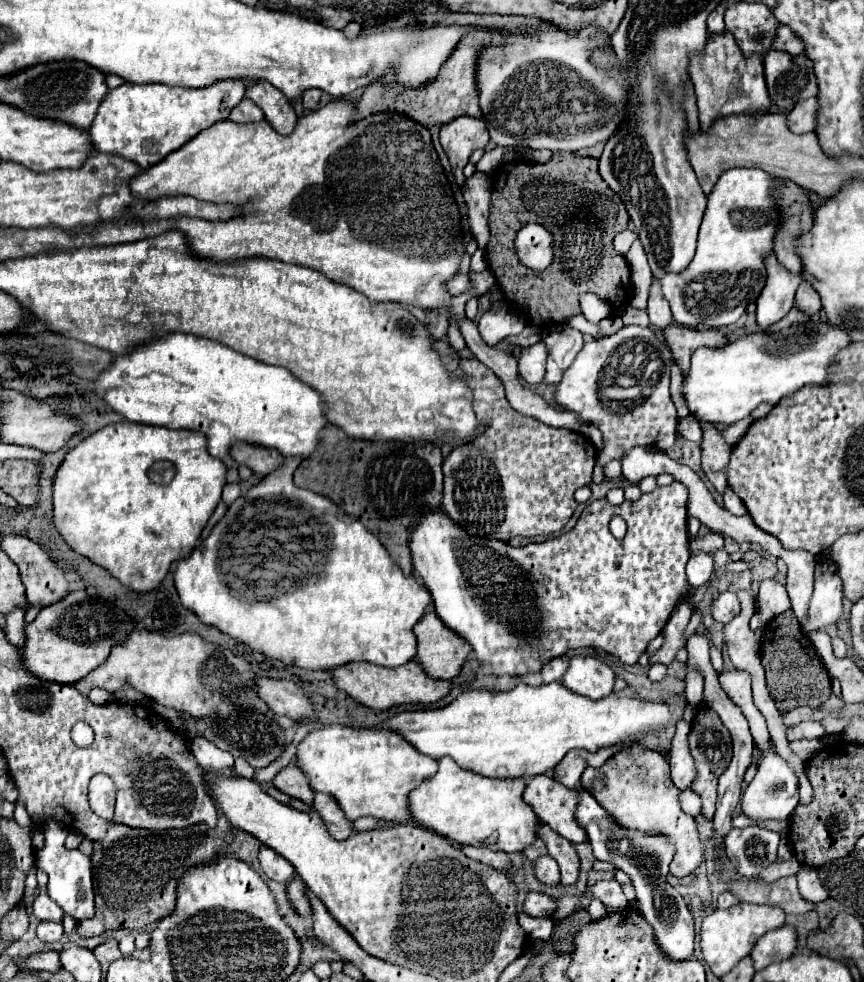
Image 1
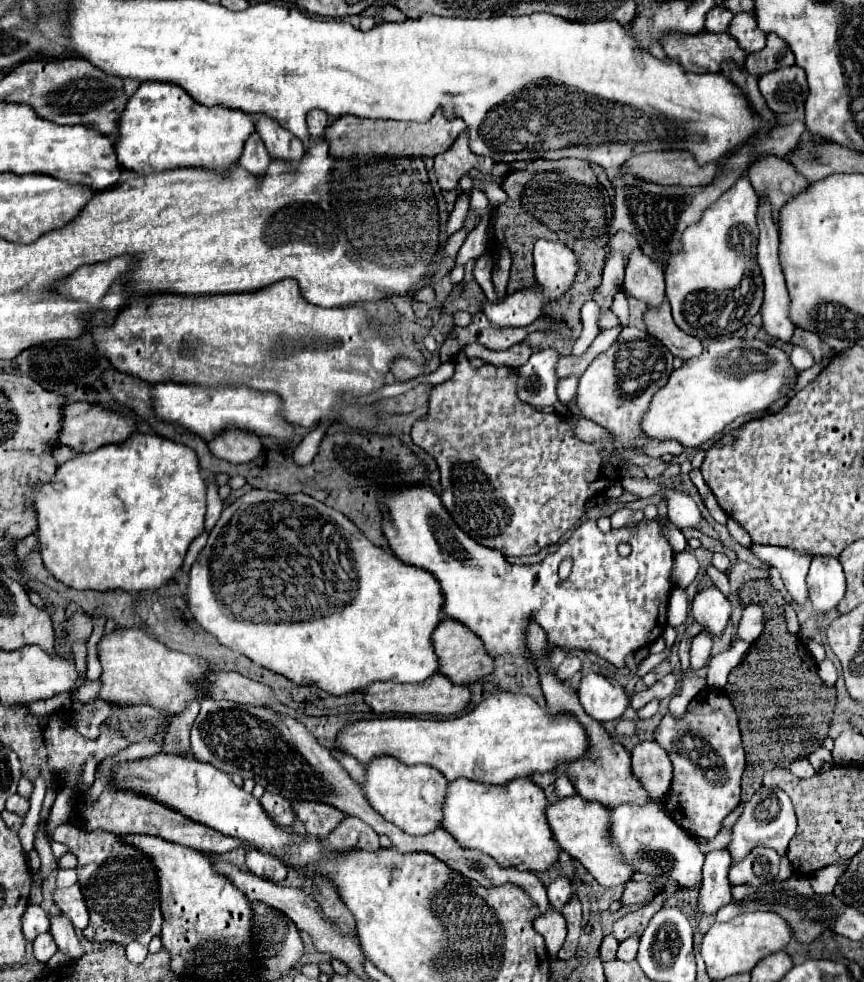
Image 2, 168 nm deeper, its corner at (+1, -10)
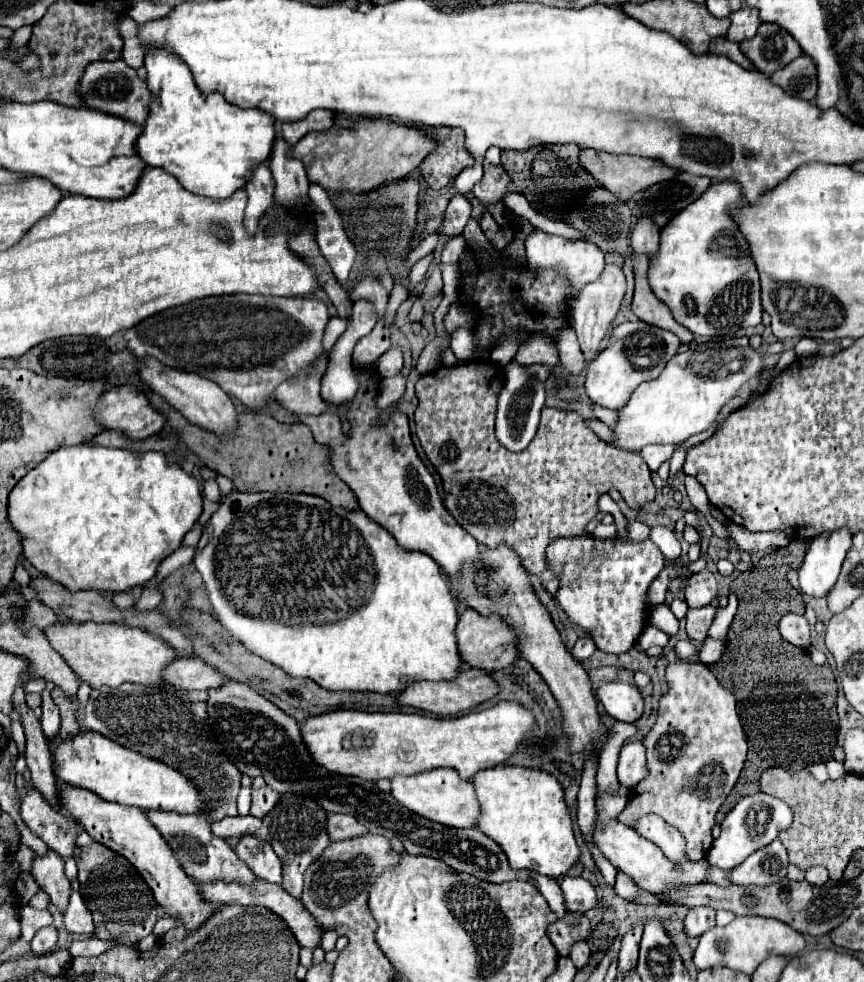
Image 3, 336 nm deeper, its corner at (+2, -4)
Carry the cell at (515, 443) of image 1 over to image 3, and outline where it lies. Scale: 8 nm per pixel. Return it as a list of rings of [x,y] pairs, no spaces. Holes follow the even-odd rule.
[[[472,360],[424,374],[416,384],[416,436],[426,452],[426,458],[442,478],[446,494],[444,504],[454,520],[486,548],[512,548],[520,556],[522,566],[538,574],[544,588],[548,592],[554,592],[558,588],[558,580],[546,568],[546,546],[554,538],[582,536],[586,532],[586,524],[598,512],[598,498],[610,488],[616,488],[630,508],[642,508],[646,502],[652,502],[656,496],[656,488],[652,484],[648,466],[638,454],[602,442],[586,424],[586,420],[572,410],[544,408],[538,432],[526,450],[510,452],[508,448],[502,448],[502,444],[498,444],[498,438],[494,436],[496,402],[498,392],[504,384],[504,368],[498,366],[500,364],[488,360]]]

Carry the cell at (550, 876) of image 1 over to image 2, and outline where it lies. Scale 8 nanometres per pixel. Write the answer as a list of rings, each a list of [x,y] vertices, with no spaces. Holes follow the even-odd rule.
[[[559,876],[553,884],[547,886],[547,892],[549,892],[549,902],[551,902],[551,908],[561,912],[563,906],[571,900],[573,896],[573,886],[571,886],[571,880],[565,878],[565,876]]]

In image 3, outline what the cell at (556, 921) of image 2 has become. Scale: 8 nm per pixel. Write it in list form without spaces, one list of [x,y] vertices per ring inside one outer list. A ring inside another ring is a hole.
[[[566,912],[564,918],[558,918],[554,924],[550,924],[548,936],[558,954],[568,956],[568,950],[576,940],[586,940],[590,936],[590,922],[584,914]]]

